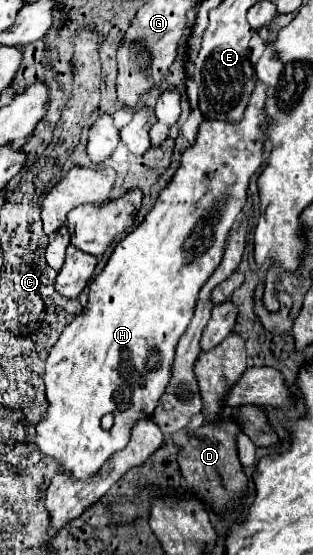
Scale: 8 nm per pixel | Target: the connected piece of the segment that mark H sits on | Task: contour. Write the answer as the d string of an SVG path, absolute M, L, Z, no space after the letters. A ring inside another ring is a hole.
M256 82L240 122L202 120L196 140L182 150L180 166L172 180L160 190L142 224L116 244L108 264L90 284L84 312L62 330L52 346L44 372L50 406L44 420L36 426L36 444L46 456L60 462L60 470L68 470L68 474L76 474L76 478L90 478L116 450L128 444L134 422L152 416L160 394L164 394L164 386L168 386L176 342L192 320L198 292L218 268L228 232L246 204L248 180L264 162L266 148L262 134L268 124L264 102L266 84ZM108 412L112 412L116 420L110 430L102 430L100 420Z

